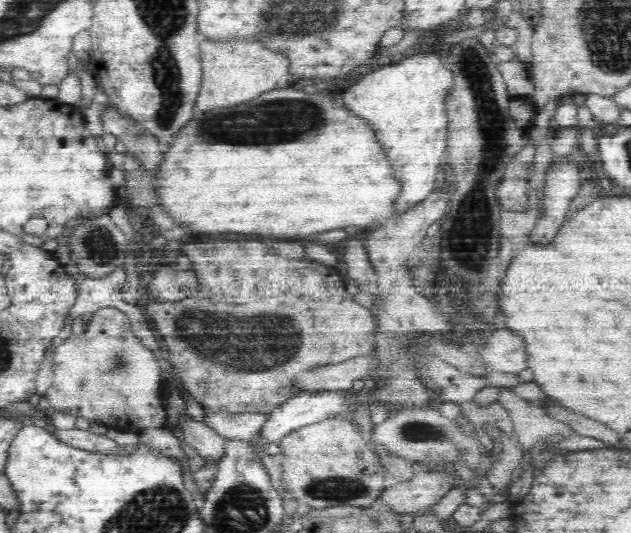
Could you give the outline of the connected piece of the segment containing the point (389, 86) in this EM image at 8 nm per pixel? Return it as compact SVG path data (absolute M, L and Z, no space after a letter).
M441 52L425 53L416 55L406 60L386 61L378 70L370 70L354 86L349 87L342 93L342 108L350 112L352 116L362 118L368 122L368 126L374 130L378 144L382 146L392 174L396 182L400 184L400 192L392 204L394 214L404 214L416 204L420 204L432 190L435 190L436 168L445 164L447 150L446 131L447 117L442 96L446 94L447 86L451 84L451 73L448 72L447 64Z

